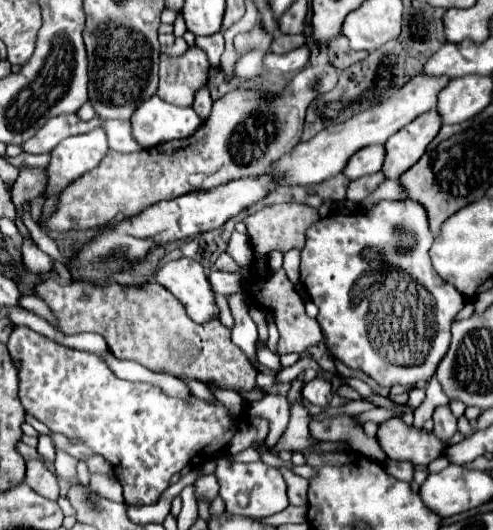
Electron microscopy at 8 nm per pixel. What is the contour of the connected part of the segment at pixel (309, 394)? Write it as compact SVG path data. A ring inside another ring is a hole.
M315 378L315 380L307 382L305 388L303 388L303 398L305 398L307 402L311 402L313 406L325 408L325 406L331 402L331 396L333 396L331 384L329 384L329 380L325 380L325 378Z

